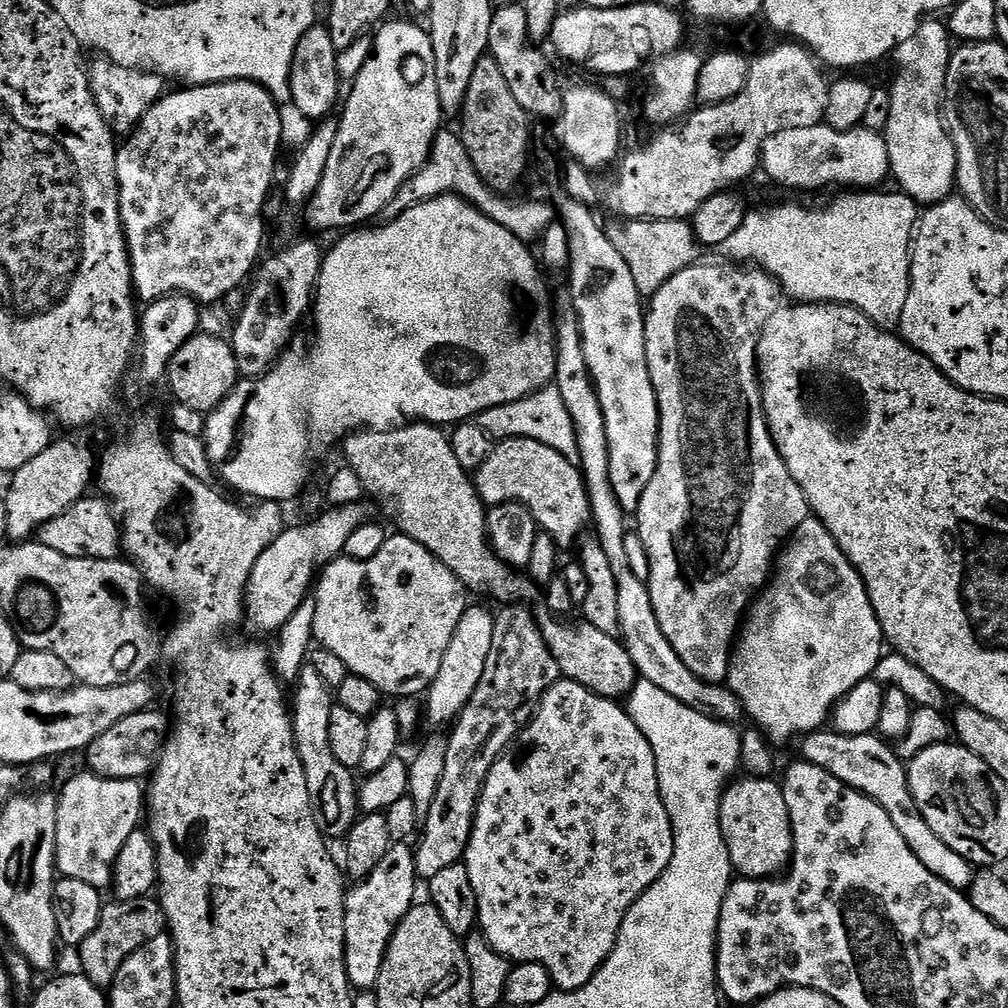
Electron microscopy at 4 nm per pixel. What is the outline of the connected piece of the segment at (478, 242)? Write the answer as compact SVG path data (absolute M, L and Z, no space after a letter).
M447 194L436 196L431 200L422 201L420 204L413 205L412 208L406 209L400 217L380 224L381 228L372 228L376 226L368 226L363 230L348 230L343 233L344 236L332 249L323 253L320 262L320 277L316 280L316 290L314 293L314 316L316 312L316 341L312 344L312 349L309 352L292 352L288 350L281 355L280 359L264 373L263 376L255 378L241 379L229 396L223 400L212 412L207 413L206 420L208 425L202 431L202 439L208 457L212 463L215 475L220 476L233 488L236 492L241 492L244 496L253 496L253 501L256 502L285 502L284 500L292 500L304 488L304 483L308 480L308 463L311 460L319 458L323 452L328 452L332 447L339 445L344 437L364 429L368 430L383 430L386 428L398 428L405 422L420 421L426 424L435 424L437 426L456 426L461 422L471 421L473 418L478 418L486 410L490 410L494 406L502 406L510 402L518 402L522 398L526 398L531 392L537 392L540 388L547 388L555 381L556 378L556 326L554 323L554 312L550 307L550 292L544 289L544 280L540 277L542 273L541 265L538 263L537 257L534 255L527 243L518 238L514 238L514 234L510 234L510 230L506 230L506 226L498 226L498 222L494 222L490 218L486 218L486 214L482 213L476 207L473 207L464 199L461 199L455 194Z

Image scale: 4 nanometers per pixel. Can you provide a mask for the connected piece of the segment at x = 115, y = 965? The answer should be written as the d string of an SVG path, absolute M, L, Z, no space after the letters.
M143 896L133 900L113 899L105 903L100 915L100 925L96 927L94 934L90 934L86 942L78 945L79 971L90 982L94 982L94 986L105 990L111 989L118 970L122 970L122 962L126 962L126 958L134 954L134 950L146 946L150 938L161 935L165 928L164 911L159 899L152 896Z

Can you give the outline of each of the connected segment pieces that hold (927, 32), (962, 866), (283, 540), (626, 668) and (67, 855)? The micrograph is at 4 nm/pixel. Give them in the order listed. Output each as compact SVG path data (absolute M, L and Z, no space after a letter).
M928 18L914 30L914 38L898 45L894 53L900 73L890 84L890 122L886 122L882 135L890 154L891 179L896 179L899 191L920 206L949 199L957 187L956 151L942 115L944 83L954 51L948 40L947 23L940 18Z
M821 730L799 737L799 744L800 752L804 755L801 756L803 763L818 767L824 764L824 770L833 774L844 785L858 789L875 804L882 806L882 810L889 815L890 822L897 827L898 834L905 839L910 850L913 850L914 856L932 874L960 891L967 891L971 887L976 873L973 865L961 855L955 854L927 825L910 792L907 767L889 741L876 734L846 736L833 730Z
M357 502L329 507L327 509L329 512L322 513L317 520L312 520L301 528L285 527L279 538L270 546L266 546L266 550L262 550L258 562L254 562L254 570L248 579L248 591L244 593L246 625L248 624L248 632L252 635L249 637L264 636L267 632L279 633L280 627L288 621L290 614L294 614L294 610L298 610L298 606L302 606L304 599L310 595L310 589L318 576L318 569L333 558L339 557L346 546L346 538L350 538L354 530L358 530L365 524L366 516L362 505L363 503Z
M546 606L535 609L534 619L550 654L554 654L554 662L558 662L563 679L578 682L578 686L586 686L586 690L617 702L623 701L631 692L638 673L634 660L617 637L602 634L598 626L587 622L564 624L568 622L553 614Z
M84 770L81 776L76 776L61 792L58 792L56 801L56 809L58 810L58 834L56 835L56 870L61 877L69 876L75 880L86 882L86 886L94 886L101 890L108 890L112 887L112 875L114 874L114 866L118 858L118 850L122 850L122 845L126 843L126 838L130 838L130 834L134 834L141 827L142 813L146 808L146 788L140 780L111 780L110 778L102 778L95 776L90 770Z

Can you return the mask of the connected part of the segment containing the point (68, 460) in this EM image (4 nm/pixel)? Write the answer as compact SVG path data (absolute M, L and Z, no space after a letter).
M53 439L51 446L42 450L38 458L26 462L17 472L11 473L12 485L3 497L6 502L6 530L8 540L28 542L39 533L40 527L77 504L93 487L94 473L98 468L97 453L92 453L80 440Z

